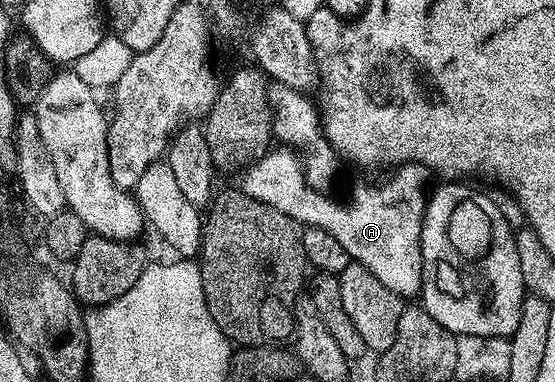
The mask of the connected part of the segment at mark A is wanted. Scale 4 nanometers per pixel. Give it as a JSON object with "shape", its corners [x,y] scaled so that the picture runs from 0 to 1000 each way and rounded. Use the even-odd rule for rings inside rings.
{"shape":[[[524,382],[494,385],[477,393],[438,440],[440,471],[429,479],[431,497],[501,547],[501,558],[515,558],[515,568],[548,594],[587,599],[587,610],[596,610],[616,639],[616,652],[623,652],[629,681],[667,704],[695,757],[723,783],[735,788],[741,772],[742,780],[755,775],[760,736],[757,602],[768,513],[775,500],[771,437],[759,427],[724,427],[706,453],[714,458],[686,479],[645,482],[634,500],[627,545],[623,534],[596,521],[591,505],[555,482],[542,408]]]}

